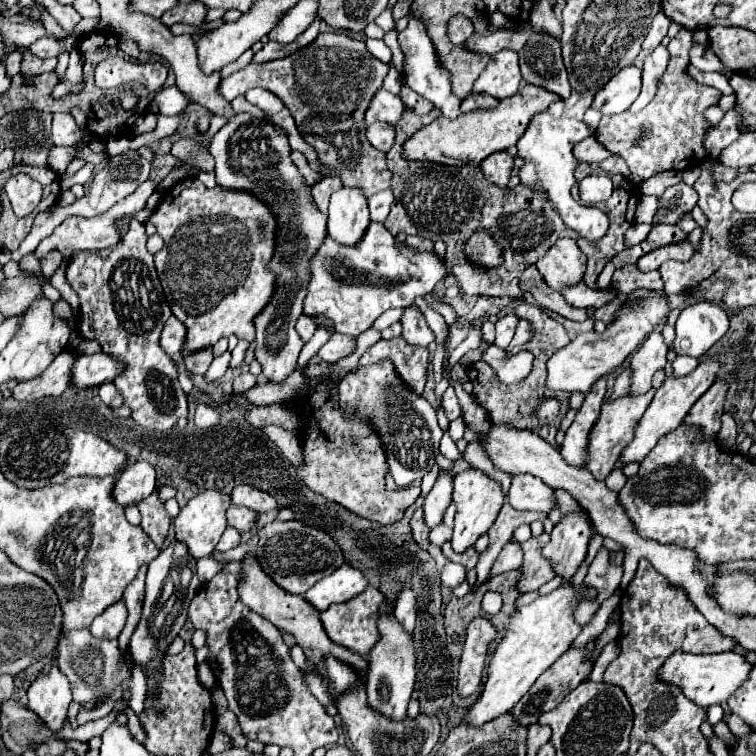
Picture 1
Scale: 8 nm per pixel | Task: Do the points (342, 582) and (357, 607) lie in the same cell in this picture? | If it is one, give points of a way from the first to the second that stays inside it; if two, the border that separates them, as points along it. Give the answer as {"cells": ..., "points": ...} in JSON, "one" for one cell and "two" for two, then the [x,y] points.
{"cells":"two","points":[[321,613],[332,604],[348,602],[348,600],[363,594],[369,585]]}

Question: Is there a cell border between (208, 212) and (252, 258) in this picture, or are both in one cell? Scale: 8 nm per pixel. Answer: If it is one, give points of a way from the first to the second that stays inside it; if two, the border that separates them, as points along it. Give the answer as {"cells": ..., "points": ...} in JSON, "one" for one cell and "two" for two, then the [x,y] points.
{"cells":"one","points":[[236,233]]}

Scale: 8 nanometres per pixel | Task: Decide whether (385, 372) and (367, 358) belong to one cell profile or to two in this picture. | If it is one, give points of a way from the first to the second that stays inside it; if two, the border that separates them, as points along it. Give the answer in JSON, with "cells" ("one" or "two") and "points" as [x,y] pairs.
{"cells":"two","points":[[358,367],[369,366],[379,362],[381,359],[392,359],[396,370],[399,371],[399,375],[411,387],[415,387],[417,391],[421,392]]}

